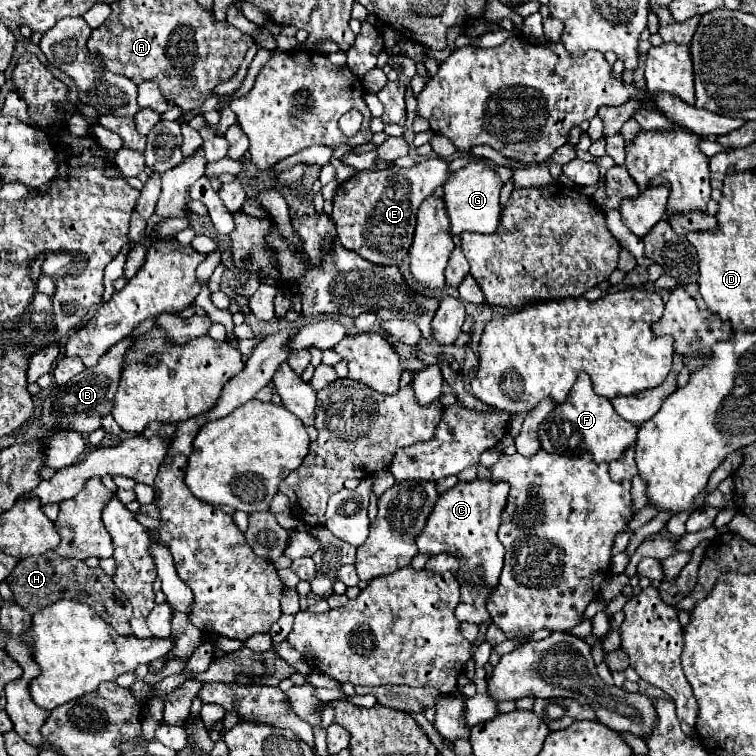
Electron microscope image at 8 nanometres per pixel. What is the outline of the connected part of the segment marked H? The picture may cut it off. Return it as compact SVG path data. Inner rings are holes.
M48 551L38 557L22 559L12 571L12 575L8 577L8 583L14 593L14 601L28 613L36 613L38 609L44 609L60 599L72 599L72 601L90 605L122 637L134 637L132 627L130 627L132 607L128 605L128 599L124 597L124 593L116 589L114 581L100 567L92 569L84 561L66 559L66 557L60 557L56 551Z

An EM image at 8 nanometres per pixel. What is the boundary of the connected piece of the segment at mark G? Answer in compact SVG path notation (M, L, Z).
M472 161L466 167L454 171L446 185L444 185L444 201L446 201L446 211L450 217L450 231L452 235L460 235L464 231L476 231L476 233L494 233L500 221L500 189L502 189L502 179L498 173L480 163Z

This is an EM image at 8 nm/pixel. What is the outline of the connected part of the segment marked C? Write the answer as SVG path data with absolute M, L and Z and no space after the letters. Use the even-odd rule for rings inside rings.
M474 479L474 481L458 481L452 489L442 493L432 509L426 527L416 537L416 545L420 553L442 553L448 551L460 557L458 583L460 583L460 605L456 607L456 617L468 623L484 623L490 619L486 611L486 599L496 587L504 565L504 545L498 541L500 515L506 505L510 485L506 481L490 481L490 479Z

